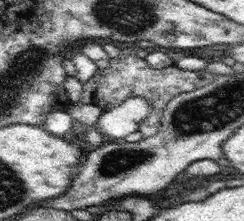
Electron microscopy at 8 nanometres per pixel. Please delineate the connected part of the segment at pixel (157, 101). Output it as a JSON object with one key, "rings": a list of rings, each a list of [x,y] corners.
{"rings":[[[128,47],[121,49],[118,57],[110,58],[109,66],[105,70],[96,71],[93,80],[97,81],[97,88],[93,95],[92,102],[100,106],[103,110],[108,110],[119,106],[125,99],[131,96],[143,96],[149,99],[151,110],[147,118],[141,121],[141,134],[145,138],[157,134],[161,126],[161,117],[167,106],[167,103],[178,94],[197,90],[215,80],[216,74],[207,72],[207,70],[188,71],[179,68],[173,64],[167,68],[151,68],[146,59],[137,55],[137,47]]]}

